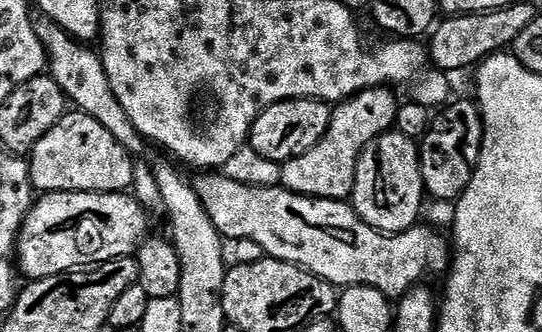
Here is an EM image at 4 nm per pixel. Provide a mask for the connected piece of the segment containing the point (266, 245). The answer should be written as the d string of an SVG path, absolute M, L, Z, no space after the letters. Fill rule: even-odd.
M203 172L198 177L193 182L194 190L205 212L209 214L209 219L224 239L236 238L239 242L252 242L263 249L260 251L266 257L300 266L336 288L368 286L377 288L377 292L387 298L398 300L404 298L414 286L420 285L430 270L442 275L448 269L453 253L448 239L443 239L437 231L430 230L424 224L410 226L400 234L383 234L380 230L369 228L369 224L359 218L354 205L337 198L306 198L304 194L283 189L282 185L250 186L227 178L223 172Z

